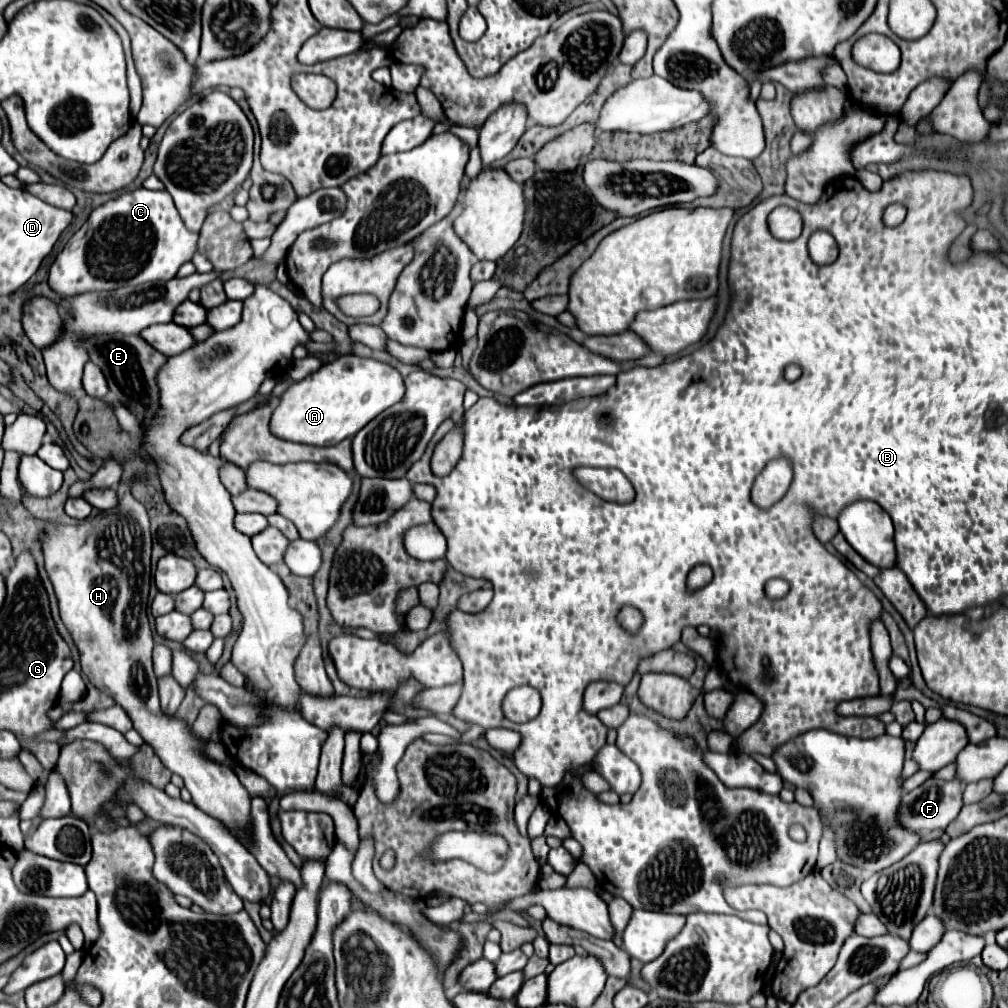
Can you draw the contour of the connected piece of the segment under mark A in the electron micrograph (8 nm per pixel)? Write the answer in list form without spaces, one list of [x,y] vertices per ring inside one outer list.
[[[356,354],[338,356],[302,382],[294,382],[274,410],[270,430],[274,436],[310,446],[334,446],[360,432],[380,412],[402,400],[406,392],[402,374],[380,360]]]

